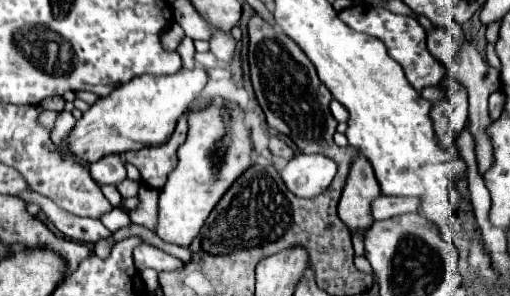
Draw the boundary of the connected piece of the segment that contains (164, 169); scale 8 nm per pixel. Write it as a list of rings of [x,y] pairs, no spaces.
[[[187,115],[177,121],[177,127],[167,143],[157,147],[145,147],[139,151],[127,151],[125,161],[133,163],[139,173],[141,181],[145,181],[151,189],[163,189],[171,169],[177,165],[177,149],[185,141],[187,135]]]

